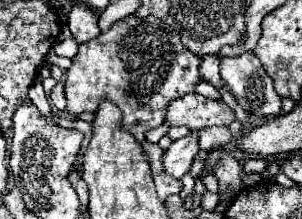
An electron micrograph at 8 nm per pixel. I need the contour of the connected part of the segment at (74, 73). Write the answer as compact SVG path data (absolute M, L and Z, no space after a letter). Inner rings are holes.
M124 17L100 37L80 45L66 73L66 113L70 117L86 111L96 113L100 101L108 99L124 107L122 129L130 131L138 143L144 143L146 131L164 123L168 103L194 91L194 85L202 81L198 65L200 57L192 55L182 45L180 35L166 23L156 17Z

